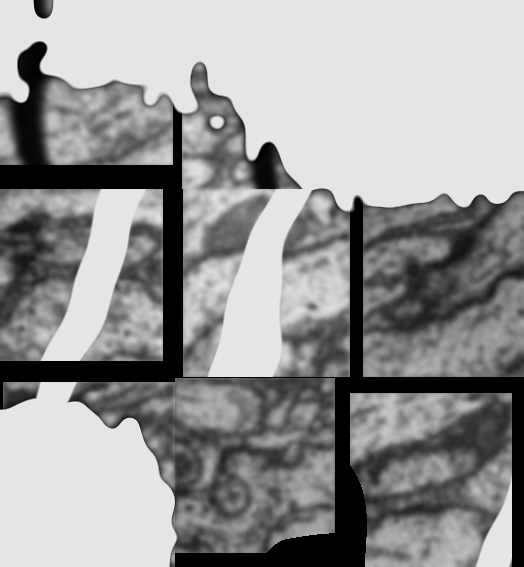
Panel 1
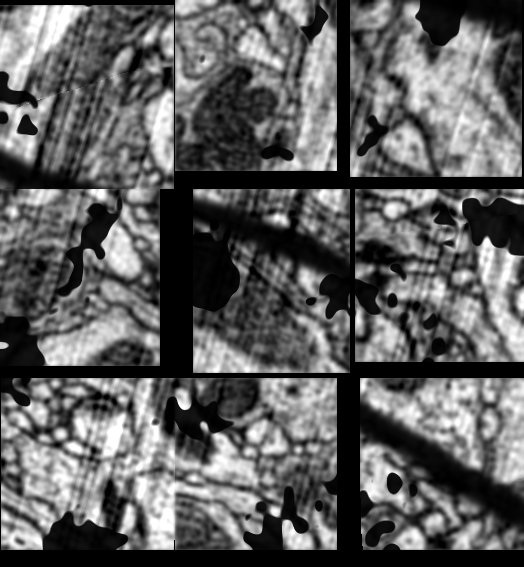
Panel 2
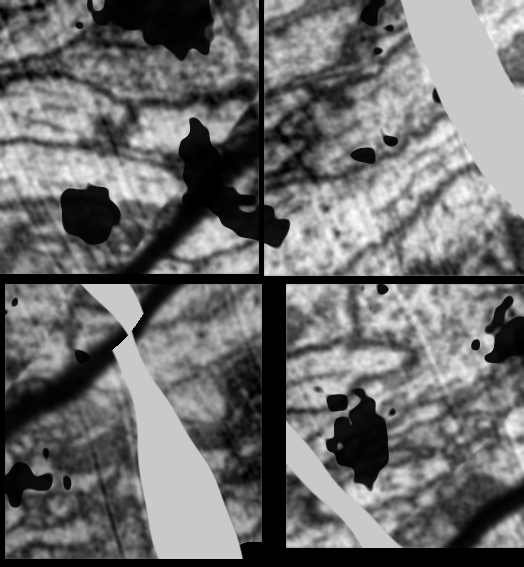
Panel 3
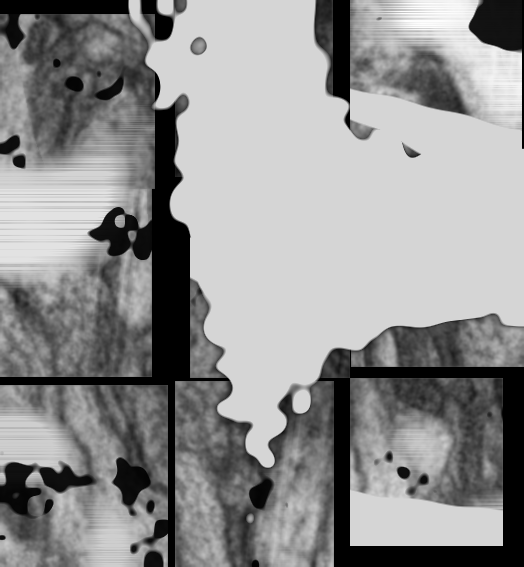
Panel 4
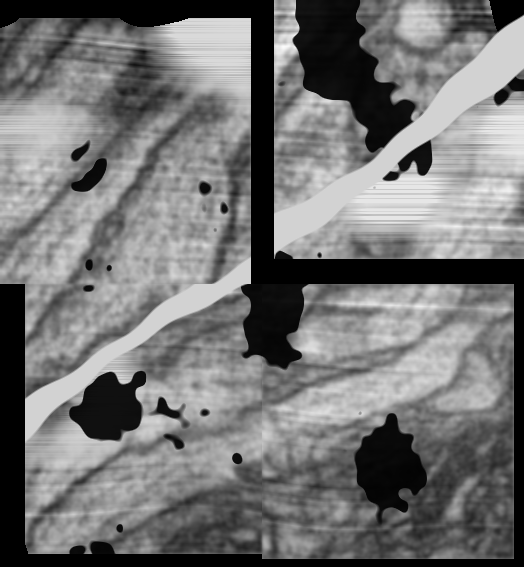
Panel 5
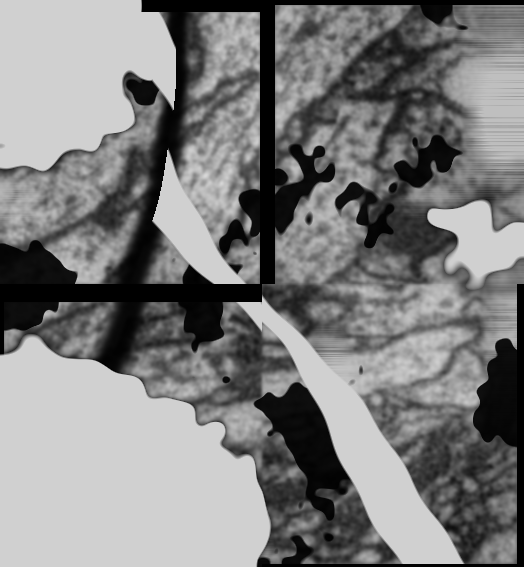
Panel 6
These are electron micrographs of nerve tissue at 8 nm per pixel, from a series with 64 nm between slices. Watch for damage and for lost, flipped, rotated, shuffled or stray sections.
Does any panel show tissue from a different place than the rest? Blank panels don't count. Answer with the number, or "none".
2

